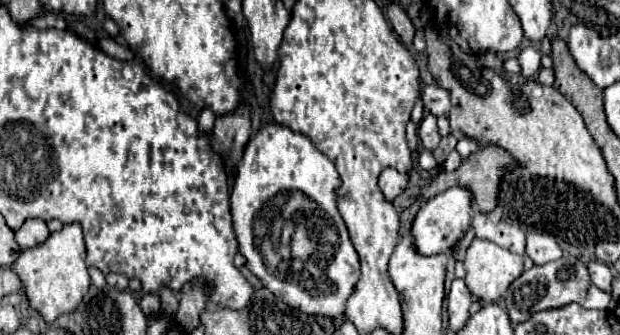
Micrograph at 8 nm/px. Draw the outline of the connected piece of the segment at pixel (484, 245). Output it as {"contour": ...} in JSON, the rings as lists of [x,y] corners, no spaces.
{"contour":[[[473,239],[471,247],[467,249],[467,255],[465,255],[465,269],[467,269],[465,283],[471,291],[471,295],[475,295],[483,303],[491,303],[491,301],[497,301],[507,291],[507,287],[523,273],[523,257],[515,255],[487,239]]]}

